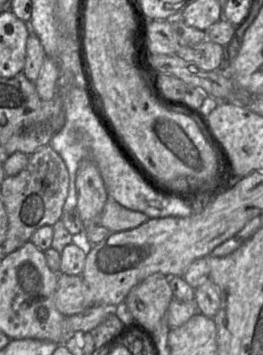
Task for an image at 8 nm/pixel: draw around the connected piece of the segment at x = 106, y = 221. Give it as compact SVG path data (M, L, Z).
M108 196L98 223L110 232L122 232L137 228L149 219L146 214L127 209Z

